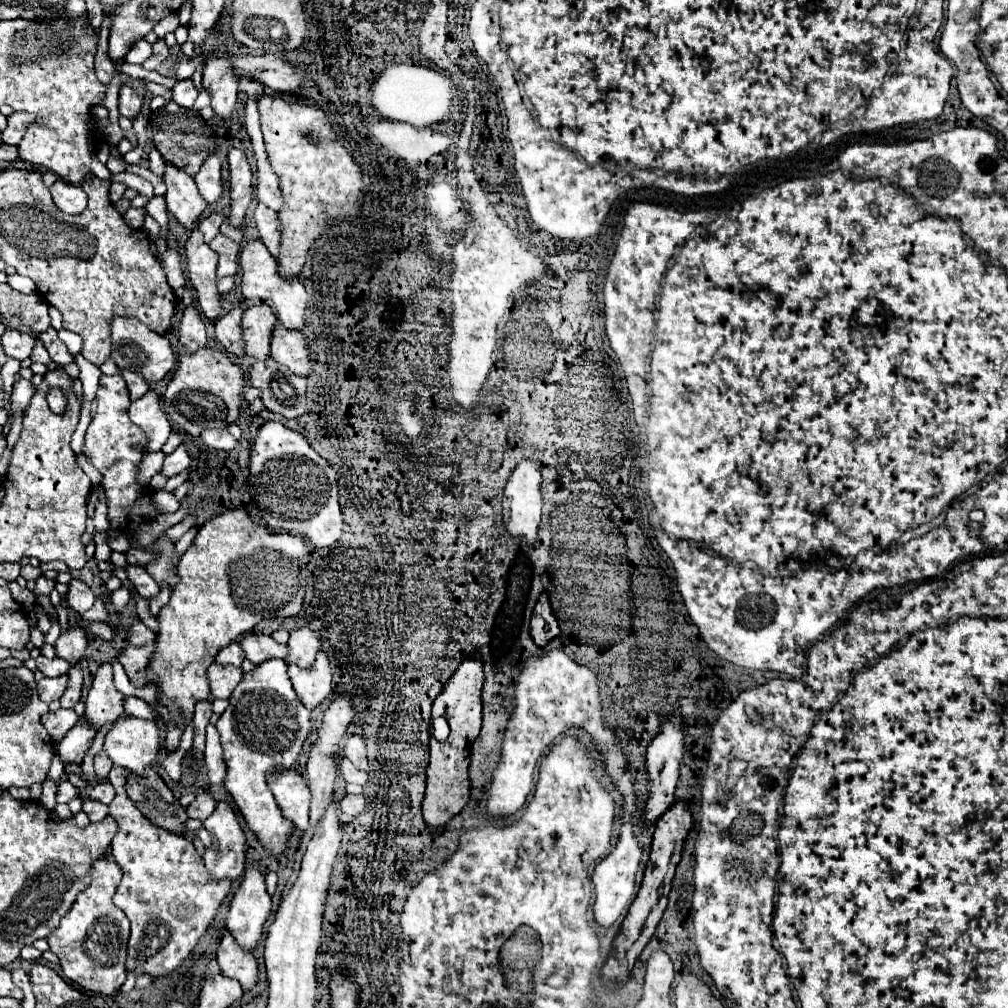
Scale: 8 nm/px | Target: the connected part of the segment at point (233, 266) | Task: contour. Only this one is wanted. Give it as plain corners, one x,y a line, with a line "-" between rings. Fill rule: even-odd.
218,234
212,242
210,242
210,248
214,252
218,252
220,256
220,262
218,262
218,278
224,278
224,276
232,276
238,272
238,244
232,242
230,238

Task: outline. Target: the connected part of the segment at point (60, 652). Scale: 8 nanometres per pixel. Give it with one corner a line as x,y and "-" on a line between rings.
68,626
68,630
60,634
54,646
56,646
58,658
64,658
70,664
76,664
84,656
88,642
86,642
86,634
82,634
82,628

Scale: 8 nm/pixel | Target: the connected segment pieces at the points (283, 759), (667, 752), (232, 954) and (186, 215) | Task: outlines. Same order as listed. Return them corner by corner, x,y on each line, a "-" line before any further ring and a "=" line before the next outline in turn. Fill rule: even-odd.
266,660
256,666
254,672
244,674
242,682
230,696
230,706
216,722
216,728
220,732
228,766
224,780
226,790
232,794
236,806
240,806
240,812
248,828
258,836
258,842
274,856
284,854
290,848
294,824
282,816
282,810
278,810
266,778
292,768
310,734
310,710
302,706
292,688
286,662
=
672,714
662,724
662,734
658,734
646,752
646,774
648,774
648,790
646,790
646,808
642,814
644,826
654,826
656,820
674,804
674,788
678,782
678,766
684,754
684,734
682,734
682,716
=
230,932
224,934
218,948
218,966
222,974
234,978
242,984
242,990
248,992
258,982
258,962
252,954
242,950
=
166,164
166,204
170,214
186,228
194,230
194,224
198,222
200,214
206,210
206,200
198,194
196,182
192,176
184,174
182,170

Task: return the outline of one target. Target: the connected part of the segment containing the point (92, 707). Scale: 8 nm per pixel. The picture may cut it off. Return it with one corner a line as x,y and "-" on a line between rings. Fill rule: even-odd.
106,662
98,668
86,698
86,720
96,728
112,724
124,714
124,694
114,688
112,666

